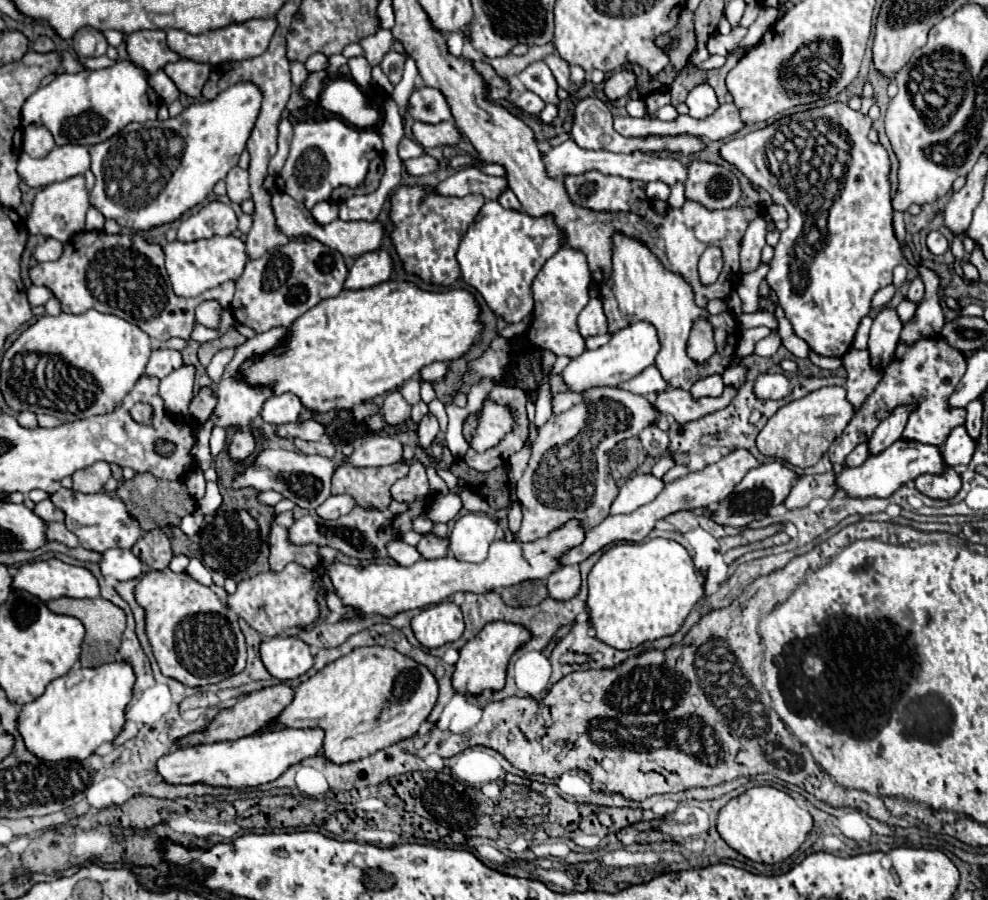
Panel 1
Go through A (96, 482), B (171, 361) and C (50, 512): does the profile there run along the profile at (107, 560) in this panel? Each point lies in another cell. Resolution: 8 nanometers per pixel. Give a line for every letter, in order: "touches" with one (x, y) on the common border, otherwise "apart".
A: apart
B: apart
C: apart

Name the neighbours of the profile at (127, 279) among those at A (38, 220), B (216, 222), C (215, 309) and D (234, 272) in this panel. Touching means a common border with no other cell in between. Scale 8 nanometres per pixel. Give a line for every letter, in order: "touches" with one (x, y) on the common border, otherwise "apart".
A: touches (74, 236)
B: apart
C: touches (204, 301)
D: touches (173, 288)

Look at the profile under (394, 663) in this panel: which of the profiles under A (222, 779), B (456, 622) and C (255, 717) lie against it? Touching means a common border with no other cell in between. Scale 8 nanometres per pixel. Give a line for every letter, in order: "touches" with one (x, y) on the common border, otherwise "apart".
A: touches (297, 728)
B: apart
C: touches (277, 714)

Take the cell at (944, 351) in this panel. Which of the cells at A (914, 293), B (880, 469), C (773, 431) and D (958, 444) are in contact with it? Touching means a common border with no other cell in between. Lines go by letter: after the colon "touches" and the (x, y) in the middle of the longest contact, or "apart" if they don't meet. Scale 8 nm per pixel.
A: apart
B: touches (921, 441)
C: touches (842, 431)
D: touches (949, 433)

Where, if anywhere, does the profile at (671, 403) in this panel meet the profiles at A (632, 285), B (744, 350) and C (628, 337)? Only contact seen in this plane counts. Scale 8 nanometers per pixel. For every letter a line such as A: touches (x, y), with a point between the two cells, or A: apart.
A: touches (680, 388)
B: apart
C: apart

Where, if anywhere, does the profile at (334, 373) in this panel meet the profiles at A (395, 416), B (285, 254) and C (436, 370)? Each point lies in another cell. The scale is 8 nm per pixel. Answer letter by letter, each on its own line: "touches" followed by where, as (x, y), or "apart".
A: touches (390, 391)
B: touches (313, 306)
C: touches (430, 363)

